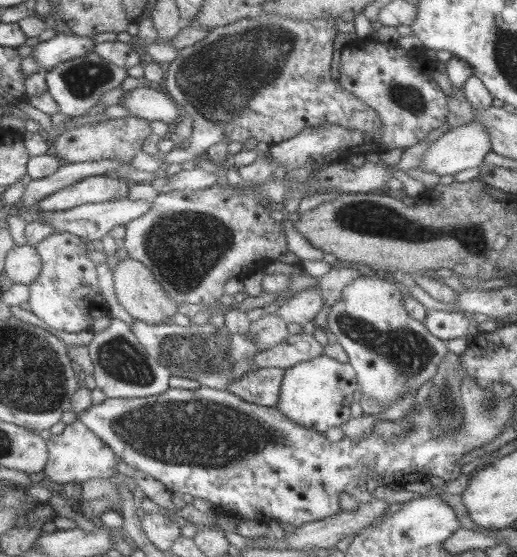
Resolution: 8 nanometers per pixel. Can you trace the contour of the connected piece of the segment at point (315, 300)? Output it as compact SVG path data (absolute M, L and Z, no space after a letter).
M311 287L287 299L275 313L287 323L297 323L302 326L319 315L321 304L320 289Z

